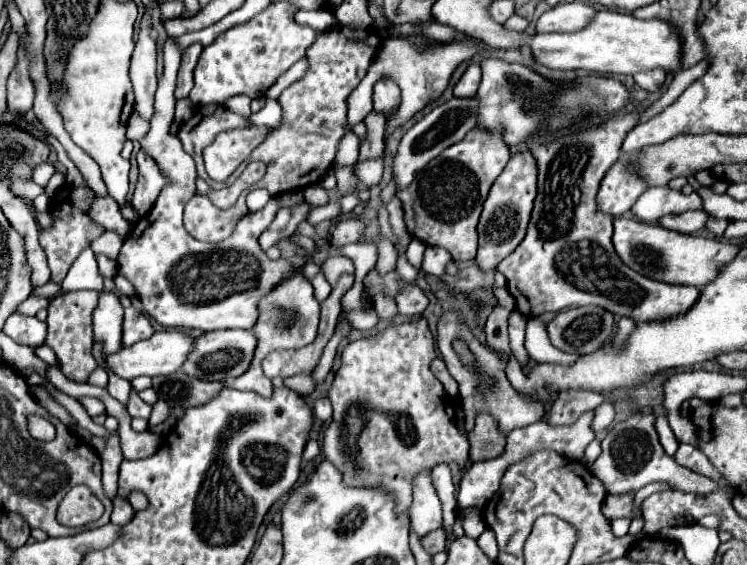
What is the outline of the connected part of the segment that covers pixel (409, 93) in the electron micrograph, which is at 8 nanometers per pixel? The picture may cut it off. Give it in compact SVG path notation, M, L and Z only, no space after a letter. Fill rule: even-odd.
M388 38L376 56L376 62L370 66L366 78L348 96L348 122L350 122L350 126L362 122L370 114L370 110L372 110L372 86L378 80L388 78L401 89L400 106L398 106L396 114L392 114L390 120L386 120L386 138L390 138L390 134L396 128L400 128L404 122L408 122L424 106L436 102L442 96L442 92L446 90L450 76L454 74L458 64L474 58L482 48L484 46L480 42L472 42L472 40L452 40L448 44L416 46L414 42L404 40L404 38ZM400 74L402 74L402 78L400 78Z

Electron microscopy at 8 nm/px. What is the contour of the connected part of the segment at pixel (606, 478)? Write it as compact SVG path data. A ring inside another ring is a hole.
M636 412L622 424L616 424L606 438L602 440L602 454L592 464L592 472L604 482L610 494L634 494L646 484L666 482L668 486L676 484L674 490L694 492L694 494L710 494L716 490L716 484L702 474L696 474L684 466L680 466L672 456L664 454L664 448L658 442L658 434L654 430L654 418L650 414Z

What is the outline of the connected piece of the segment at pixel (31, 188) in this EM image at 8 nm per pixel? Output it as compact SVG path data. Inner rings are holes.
M14 182L12 184L12 190L14 192L18 192L20 196L28 196L30 200L34 200L36 196L40 196L40 194L44 194L44 188L42 186L38 186L38 184L34 184L34 182Z

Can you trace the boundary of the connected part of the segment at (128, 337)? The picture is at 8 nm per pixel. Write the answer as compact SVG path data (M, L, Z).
M134 306L126 308L126 314L124 314L124 336L122 336L122 342L124 346L132 346L140 340L146 340L154 334L154 328L148 320L148 316L140 310L136 310Z

